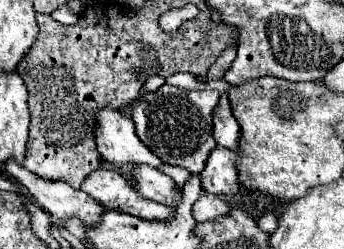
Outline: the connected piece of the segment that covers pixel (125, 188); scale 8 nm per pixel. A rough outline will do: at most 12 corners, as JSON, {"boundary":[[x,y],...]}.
{"boundary":[[95,170],[81,190],[103,208],[143,220],[173,220],[175,206],[141,198],[111,170]]}

